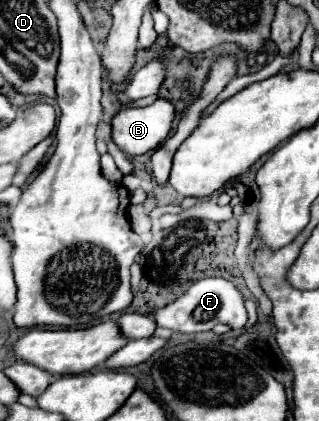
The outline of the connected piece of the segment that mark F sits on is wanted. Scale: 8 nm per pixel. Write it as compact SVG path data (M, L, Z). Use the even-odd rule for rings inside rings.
M204 278L204 280L194 282L188 288L188 292L184 292L178 300L152 312L152 318L156 326L170 328L174 332L184 332L184 334L206 332L206 330L212 330L220 322L228 324L230 328L242 328L248 322L244 296L236 290L236 286L230 280L224 280L224 278Z

